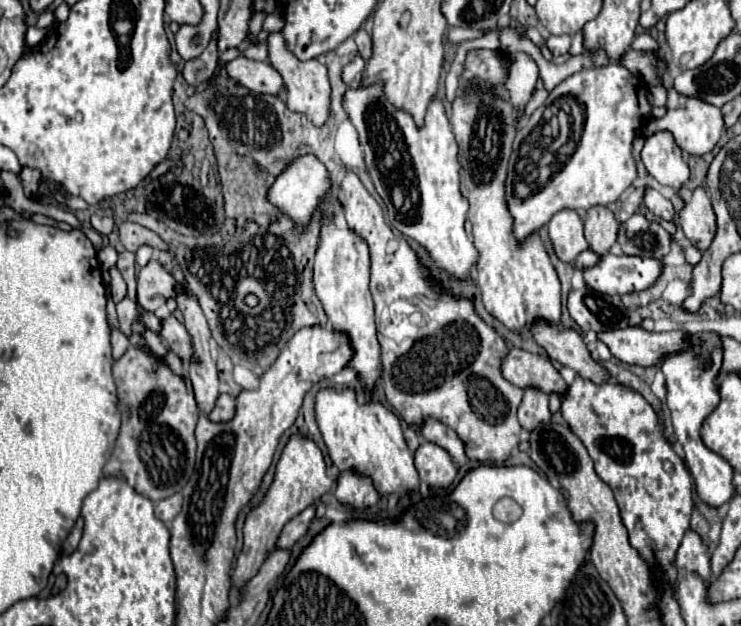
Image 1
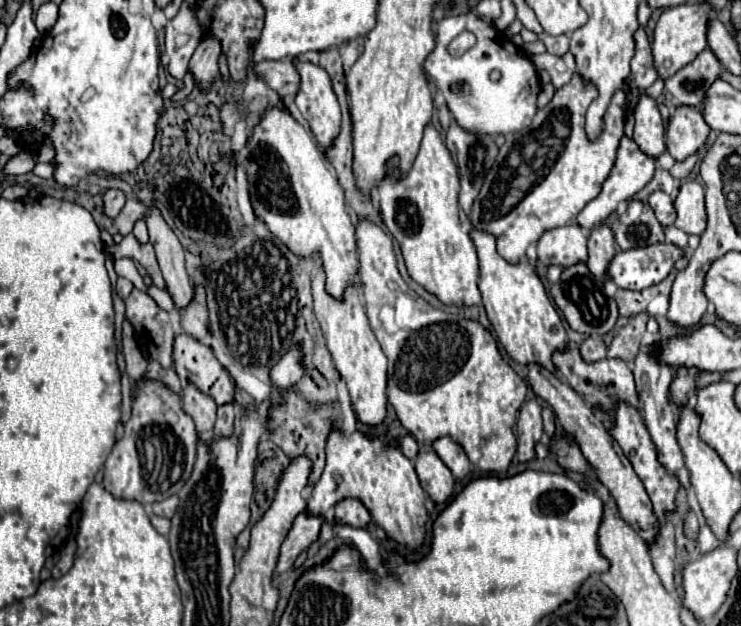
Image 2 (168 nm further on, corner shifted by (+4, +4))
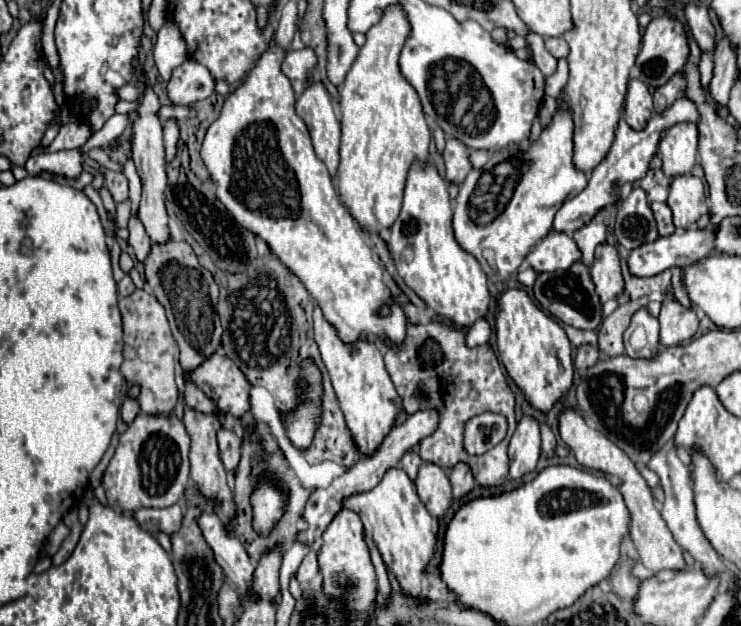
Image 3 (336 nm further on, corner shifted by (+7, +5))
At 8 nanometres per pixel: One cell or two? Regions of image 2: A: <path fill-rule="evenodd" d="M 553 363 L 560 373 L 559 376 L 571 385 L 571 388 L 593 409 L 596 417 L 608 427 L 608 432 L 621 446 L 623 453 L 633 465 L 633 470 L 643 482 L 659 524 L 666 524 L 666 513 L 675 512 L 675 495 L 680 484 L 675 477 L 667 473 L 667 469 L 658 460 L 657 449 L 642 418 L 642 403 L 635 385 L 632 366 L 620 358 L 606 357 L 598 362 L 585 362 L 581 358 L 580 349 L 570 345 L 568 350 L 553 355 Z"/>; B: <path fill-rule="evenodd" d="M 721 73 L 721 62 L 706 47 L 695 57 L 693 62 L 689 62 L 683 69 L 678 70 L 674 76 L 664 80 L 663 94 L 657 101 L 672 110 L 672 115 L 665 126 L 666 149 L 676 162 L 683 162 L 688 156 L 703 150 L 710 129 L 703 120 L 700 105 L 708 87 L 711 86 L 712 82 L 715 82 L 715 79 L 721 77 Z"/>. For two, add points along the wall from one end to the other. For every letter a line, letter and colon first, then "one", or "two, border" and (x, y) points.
A: two, border (640, 410), (633, 405), (621, 402), (616, 407), (614, 423), (608, 427)
B: two, border (699, 107), (695, 105), (679, 105), (672, 111)

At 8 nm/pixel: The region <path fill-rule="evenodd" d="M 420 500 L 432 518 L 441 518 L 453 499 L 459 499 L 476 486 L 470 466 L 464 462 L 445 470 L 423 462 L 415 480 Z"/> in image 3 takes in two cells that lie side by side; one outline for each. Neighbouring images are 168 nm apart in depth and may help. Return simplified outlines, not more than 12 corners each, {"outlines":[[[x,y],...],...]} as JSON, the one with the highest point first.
{"outlines":[[[420,464],[415,486],[430,516],[454,499],[447,470]],[[458,462],[447,474],[456,500],[476,486],[470,466]]]}

